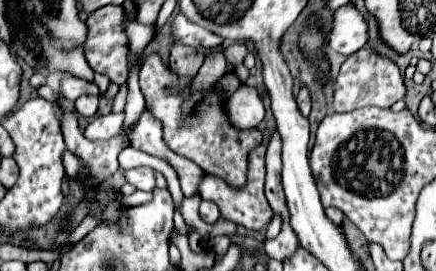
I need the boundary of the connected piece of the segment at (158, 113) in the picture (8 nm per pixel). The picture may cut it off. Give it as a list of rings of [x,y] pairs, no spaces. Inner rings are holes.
[[[151,53],[145,57],[139,69],[139,85],[145,97],[145,109],[157,117],[163,125],[165,145],[173,149],[177,155],[183,155],[197,163],[205,173],[221,177],[231,189],[245,187],[247,169],[249,169],[249,153],[263,143],[263,133],[259,129],[237,129],[227,117],[227,101],[217,93],[217,89],[203,91],[201,97],[191,107],[191,113],[183,117],[181,105],[191,97],[191,85],[183,87],[177,73],[161,59],[159,53]]]

